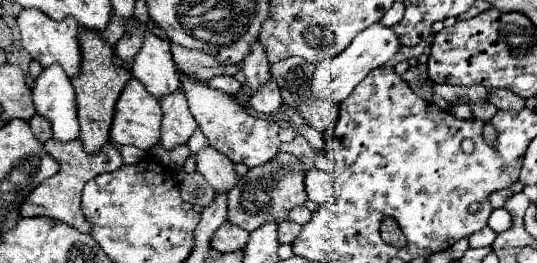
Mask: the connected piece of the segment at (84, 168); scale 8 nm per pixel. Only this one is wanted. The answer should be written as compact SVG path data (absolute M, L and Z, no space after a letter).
M49 139L45 143L45 147L59 161L61 169L59 169L57 175L45 179L41 185L37 185L29 193L29 197L23 201L23 205L19 209L21 217L47 215L51 219L57 219L61 223L69 223L71 227L77 227L81 233L91 233L91 223L85 219L85 215L81 211L81 191L83 191L83 185L87 181L91 181L93 177L97 177L101 173L115 171L115 169L119 169L123 165L117 145L105 143L105 147L101 147L101 151L97 151L95 155L89 155L87 151L83 151L81 139L77 139L75 143L57 143L57 139Z

